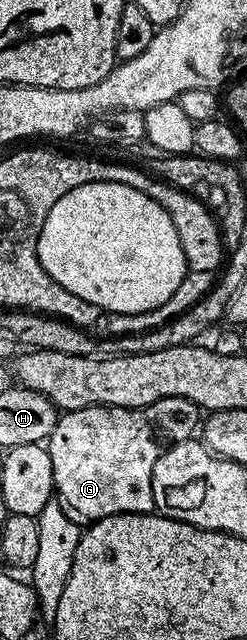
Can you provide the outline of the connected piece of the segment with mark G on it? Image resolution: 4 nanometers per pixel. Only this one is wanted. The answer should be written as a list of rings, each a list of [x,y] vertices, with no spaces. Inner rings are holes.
[[[165,396],[147,408],[81,408],[62,412],[48,441],[56,502],[79,526],[109,516],[137,516],[155,511],[152,470],[160,445],[154,435],[161,426],[171,441],[189,440],[199,431],[200,409],[188,398]]]

